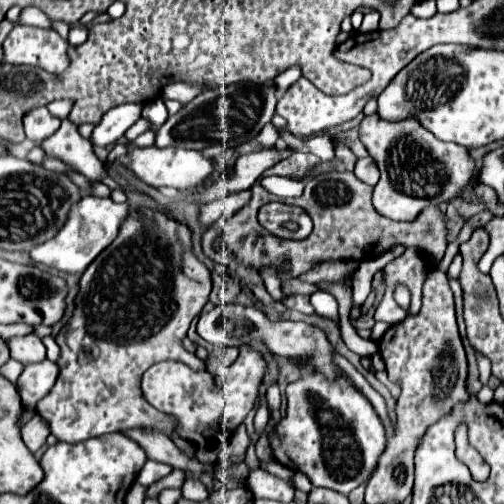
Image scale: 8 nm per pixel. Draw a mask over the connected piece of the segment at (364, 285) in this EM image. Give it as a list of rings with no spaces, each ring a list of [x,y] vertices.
[[[370,279],[354,281],[354,305],[362,305],[370,295]]]

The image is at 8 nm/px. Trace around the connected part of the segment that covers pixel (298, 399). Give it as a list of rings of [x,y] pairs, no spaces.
[[[318,373],[304,375],[296,383],[290,383],[286,389],[286,397],[288,397],[288,413],[270,435],[270,443],[274,447],[276,459],[290,469],[298,469],[306,473],[312,485],[328,487],[344,495],[348,495],[358,485],[366,483],[374,473],[374,467],[378,465],[378,455],[382,455],[386,447],[384,425],[376,415],[374,407],[370,405],[370,401],[346,379],[328,381]]]

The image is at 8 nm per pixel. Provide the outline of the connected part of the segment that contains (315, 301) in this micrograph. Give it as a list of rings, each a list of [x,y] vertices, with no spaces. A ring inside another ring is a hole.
[[[319,290],[310,296],[310,303],[313,306],[315,313],[322,317],[330,318],[337,325],[340,325],[338,303],[334,296]]]

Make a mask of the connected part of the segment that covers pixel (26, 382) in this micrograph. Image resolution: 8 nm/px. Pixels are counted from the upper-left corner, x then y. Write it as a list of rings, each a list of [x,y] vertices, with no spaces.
[[[48,359],[40,363],[24,365],[24,371],[16,383],[20,397],[22,397],[22,405],[34,411],[38,399],[42,399],[54,387],[56,377],[58,377],[58,365]]]

